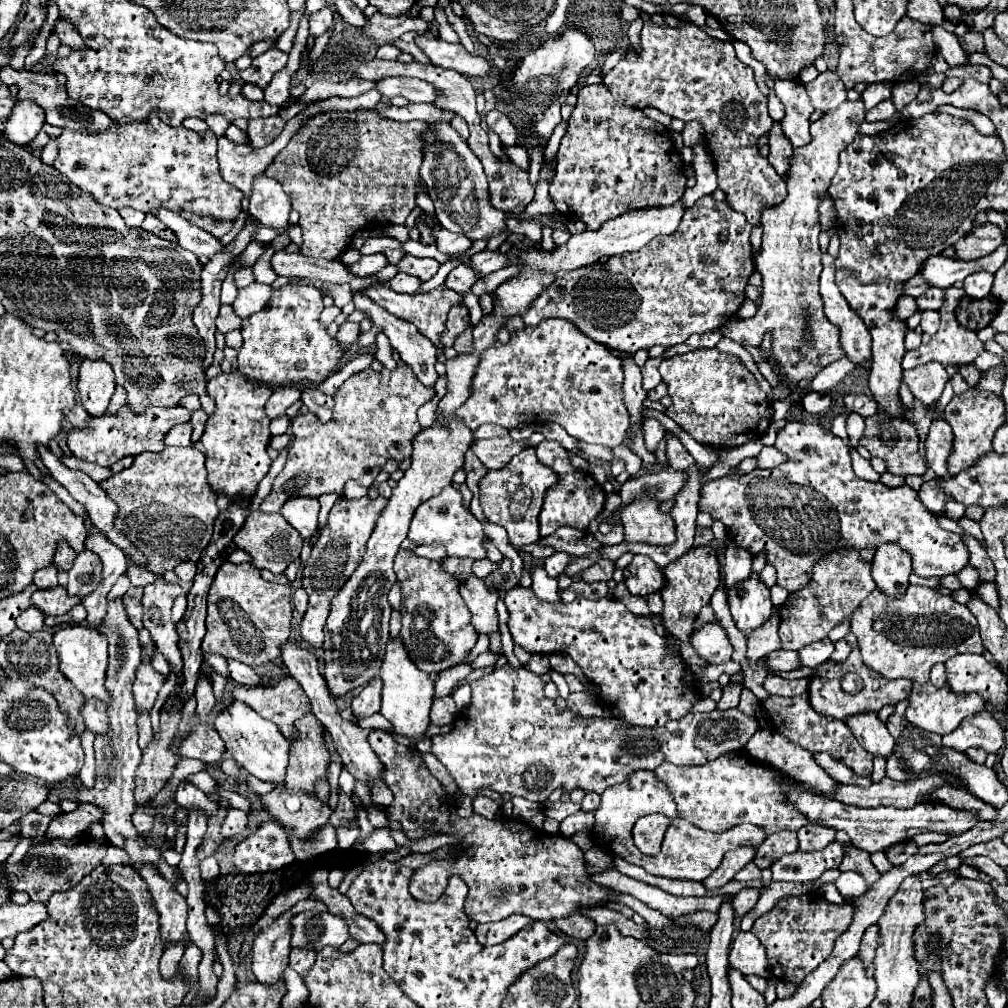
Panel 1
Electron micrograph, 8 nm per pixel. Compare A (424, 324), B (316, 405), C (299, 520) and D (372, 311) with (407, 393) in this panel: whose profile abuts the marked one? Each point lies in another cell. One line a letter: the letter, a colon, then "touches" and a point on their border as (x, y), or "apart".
A: apart
B: touches (331, 413)
C: touches (296, 497)
D: touches (417, 377)

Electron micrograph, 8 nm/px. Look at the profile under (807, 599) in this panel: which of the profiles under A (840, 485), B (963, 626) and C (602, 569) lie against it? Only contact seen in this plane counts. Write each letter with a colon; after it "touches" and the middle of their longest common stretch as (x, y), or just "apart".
A: touches (817, 561)
B: touches (861, 601)
C: apart

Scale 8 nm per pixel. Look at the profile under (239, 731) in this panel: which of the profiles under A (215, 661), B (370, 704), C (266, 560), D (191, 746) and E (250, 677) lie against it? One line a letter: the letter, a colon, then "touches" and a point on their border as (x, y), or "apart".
A: apart
B: apart
C: apart
D: touches (221, 738)
E: apart

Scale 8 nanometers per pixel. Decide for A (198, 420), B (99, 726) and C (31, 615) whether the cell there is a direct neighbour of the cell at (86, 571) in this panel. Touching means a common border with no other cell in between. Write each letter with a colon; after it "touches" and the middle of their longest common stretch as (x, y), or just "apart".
A: apart
B: apart
C: apart

